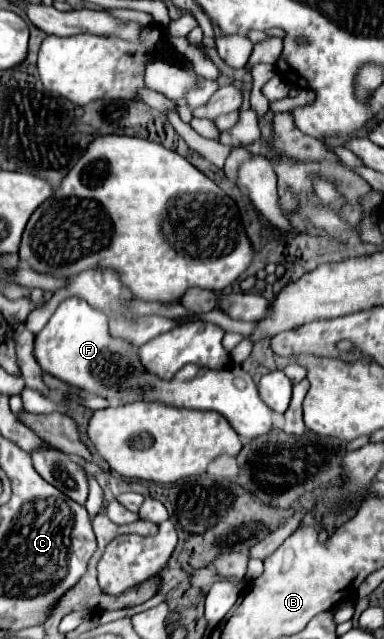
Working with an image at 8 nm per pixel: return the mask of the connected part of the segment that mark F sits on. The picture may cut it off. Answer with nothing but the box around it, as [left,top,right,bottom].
[35,296,273,438]

